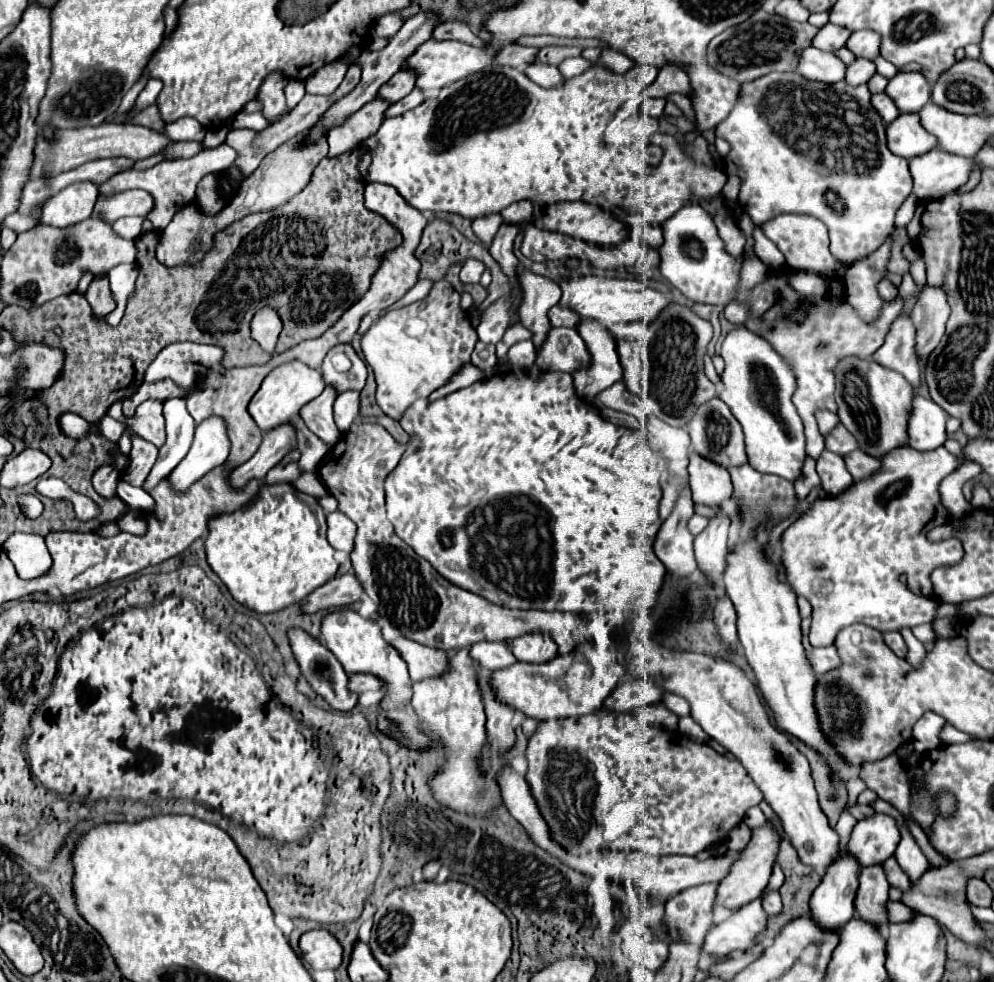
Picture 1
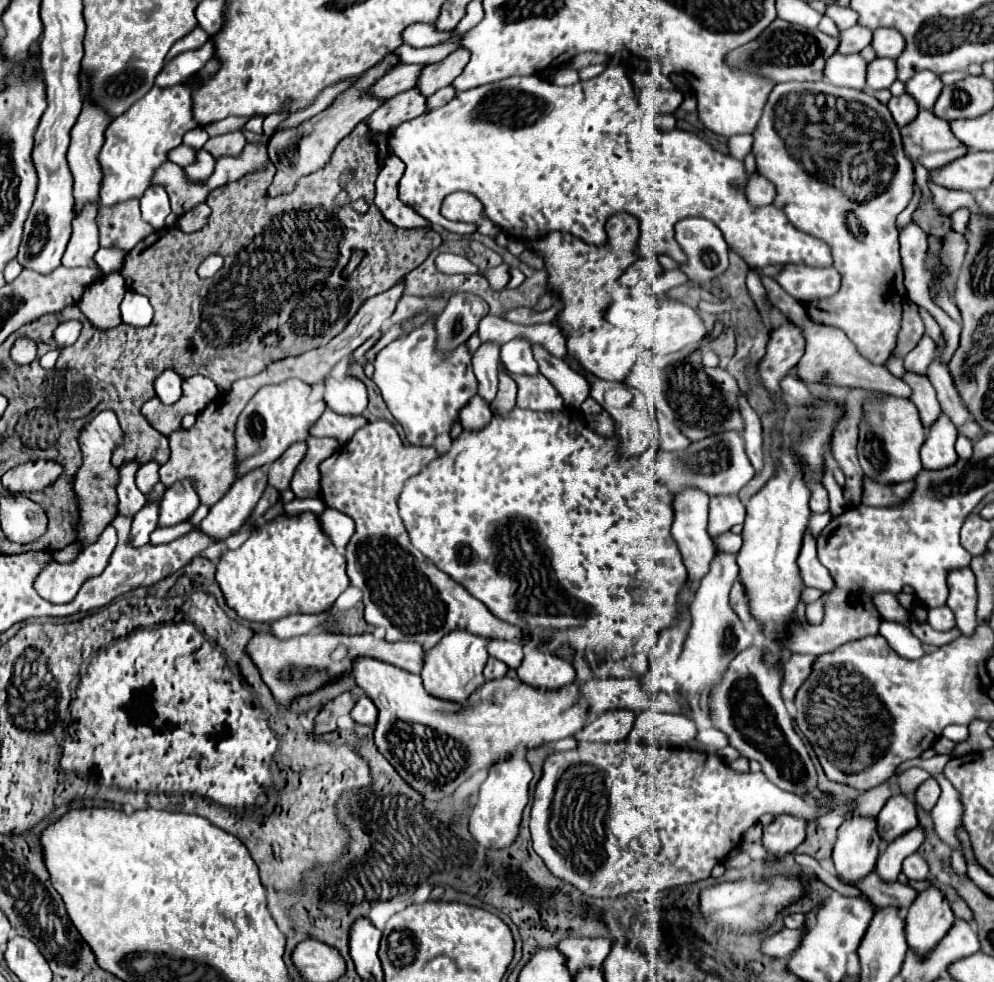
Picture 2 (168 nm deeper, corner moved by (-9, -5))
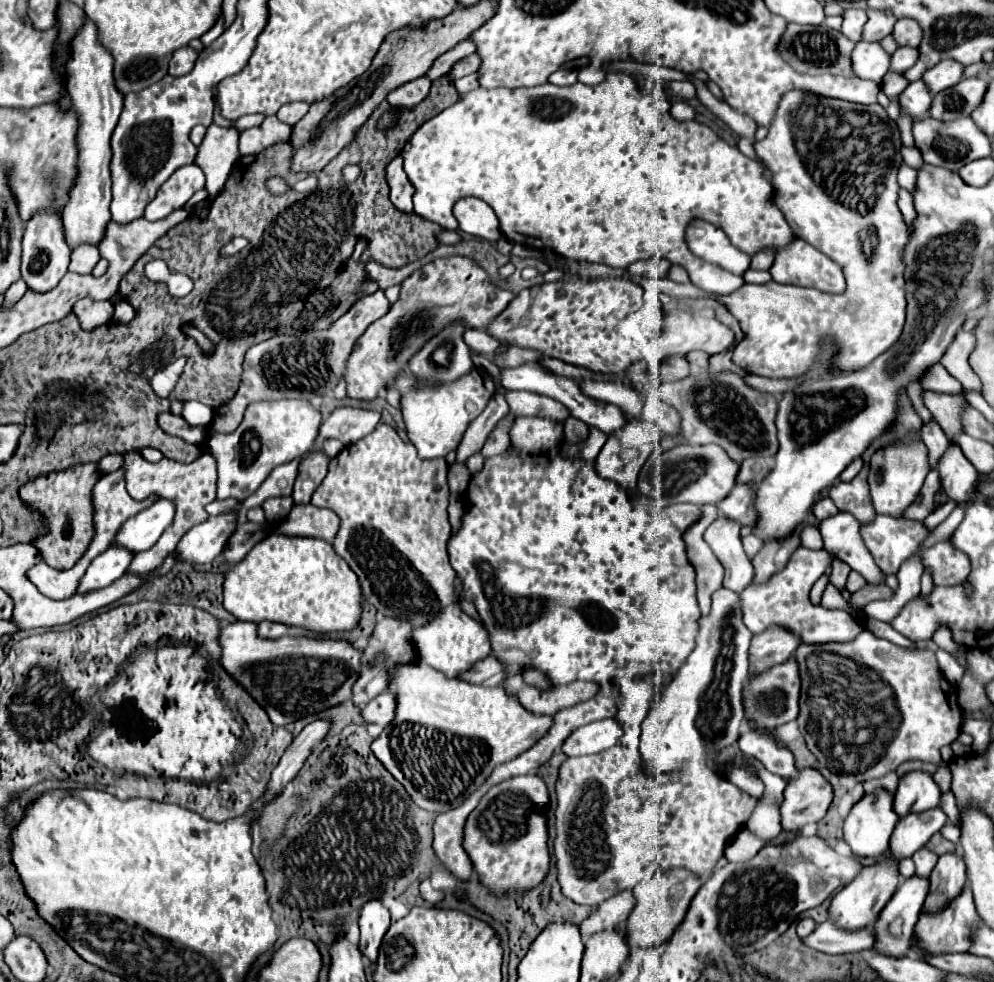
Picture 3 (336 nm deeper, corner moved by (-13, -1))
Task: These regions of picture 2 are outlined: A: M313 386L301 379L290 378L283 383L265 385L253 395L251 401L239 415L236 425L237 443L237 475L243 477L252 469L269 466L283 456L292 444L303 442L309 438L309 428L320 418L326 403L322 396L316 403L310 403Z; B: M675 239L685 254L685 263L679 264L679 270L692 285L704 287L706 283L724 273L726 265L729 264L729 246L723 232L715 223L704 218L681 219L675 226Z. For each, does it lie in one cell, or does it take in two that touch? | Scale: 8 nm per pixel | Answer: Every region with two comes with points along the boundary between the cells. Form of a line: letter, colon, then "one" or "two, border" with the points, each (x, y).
A: one
B: one

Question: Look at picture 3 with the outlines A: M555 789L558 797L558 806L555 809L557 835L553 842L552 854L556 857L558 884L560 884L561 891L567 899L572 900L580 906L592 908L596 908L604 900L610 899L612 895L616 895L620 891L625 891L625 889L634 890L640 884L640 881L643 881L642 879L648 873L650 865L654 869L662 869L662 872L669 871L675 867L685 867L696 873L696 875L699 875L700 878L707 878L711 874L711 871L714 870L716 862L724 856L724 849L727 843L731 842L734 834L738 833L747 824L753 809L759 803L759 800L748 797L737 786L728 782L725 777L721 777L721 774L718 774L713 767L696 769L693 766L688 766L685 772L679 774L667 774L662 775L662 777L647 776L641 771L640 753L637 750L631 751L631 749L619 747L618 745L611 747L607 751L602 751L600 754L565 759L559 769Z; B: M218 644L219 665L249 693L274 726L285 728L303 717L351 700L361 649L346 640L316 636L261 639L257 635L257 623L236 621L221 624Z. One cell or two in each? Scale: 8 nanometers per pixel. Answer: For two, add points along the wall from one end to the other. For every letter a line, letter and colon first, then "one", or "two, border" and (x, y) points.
A: one
B: one

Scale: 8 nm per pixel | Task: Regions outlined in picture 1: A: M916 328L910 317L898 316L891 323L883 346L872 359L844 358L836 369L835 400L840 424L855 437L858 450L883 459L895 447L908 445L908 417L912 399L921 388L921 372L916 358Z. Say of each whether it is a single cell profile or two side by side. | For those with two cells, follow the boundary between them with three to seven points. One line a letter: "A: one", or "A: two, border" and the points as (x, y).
A: two, border (872, 359), (888, 369), (893, 369), (899, 373), (910, 384), (915, 393)

